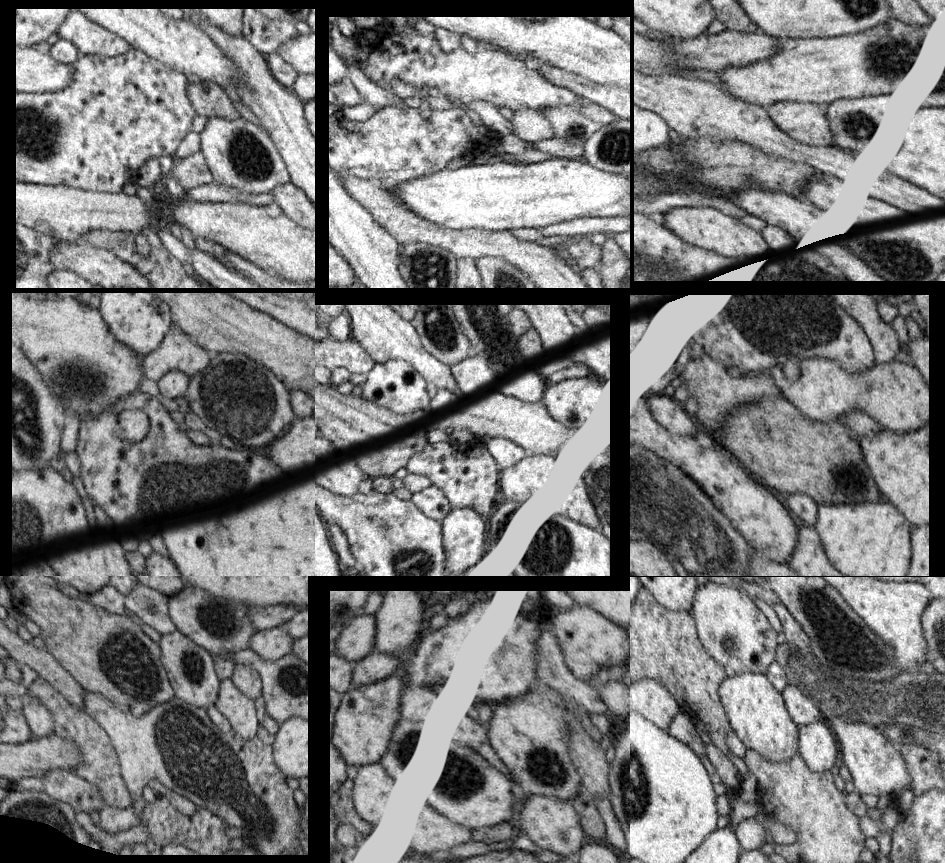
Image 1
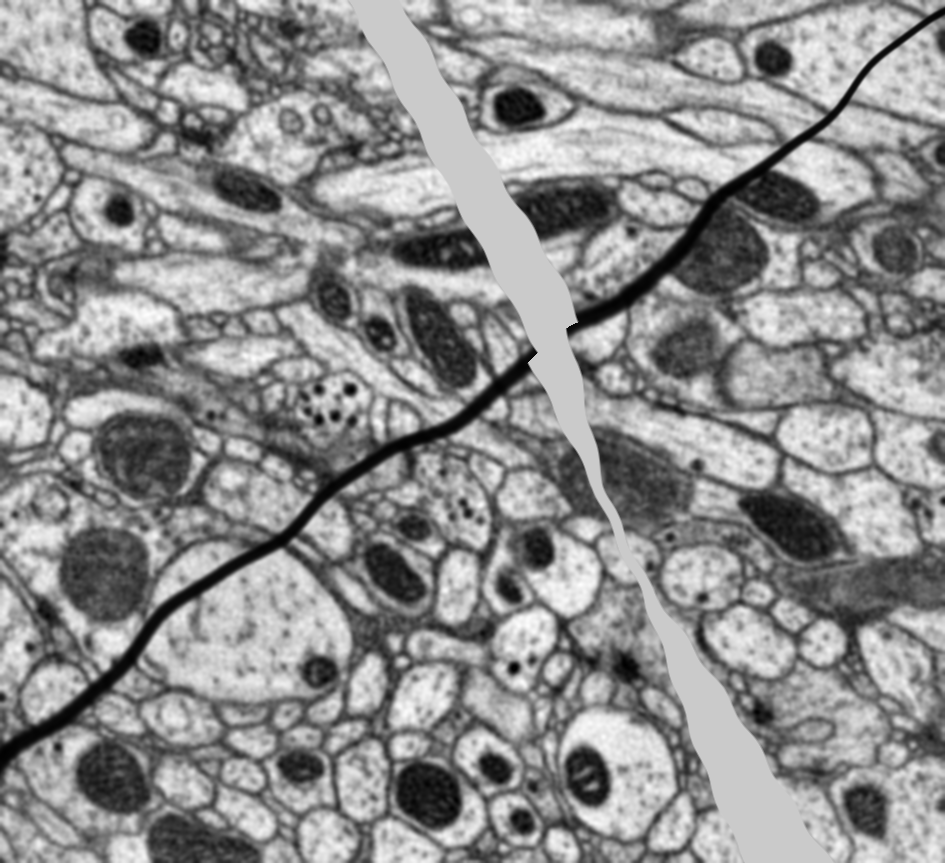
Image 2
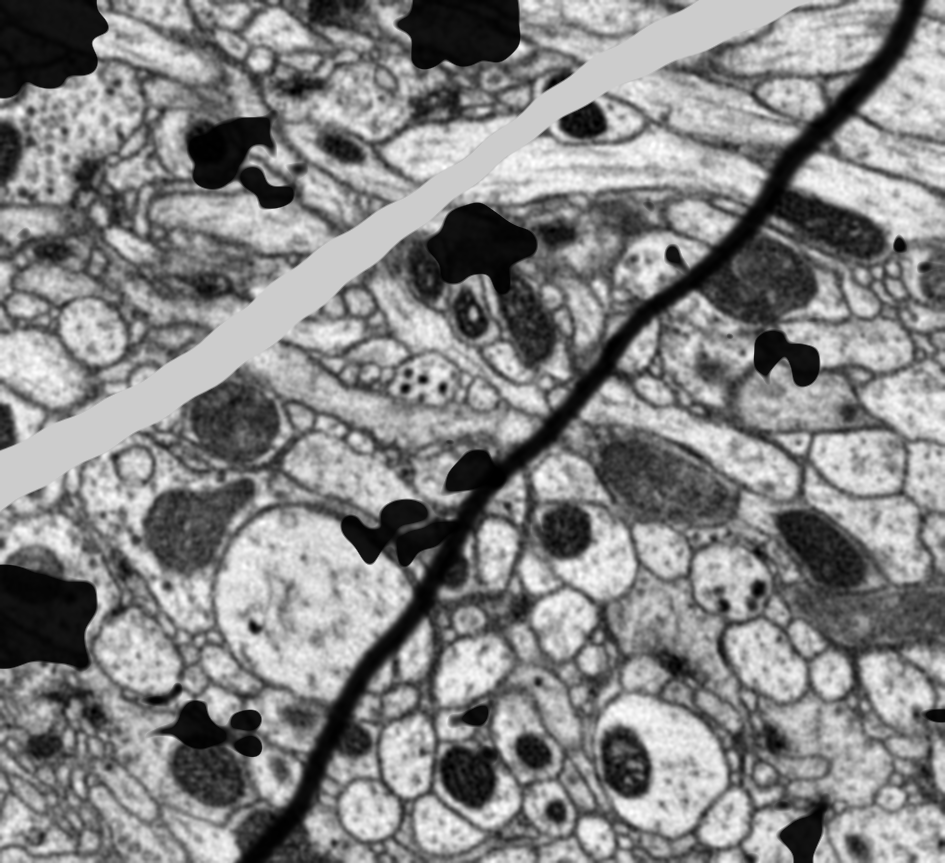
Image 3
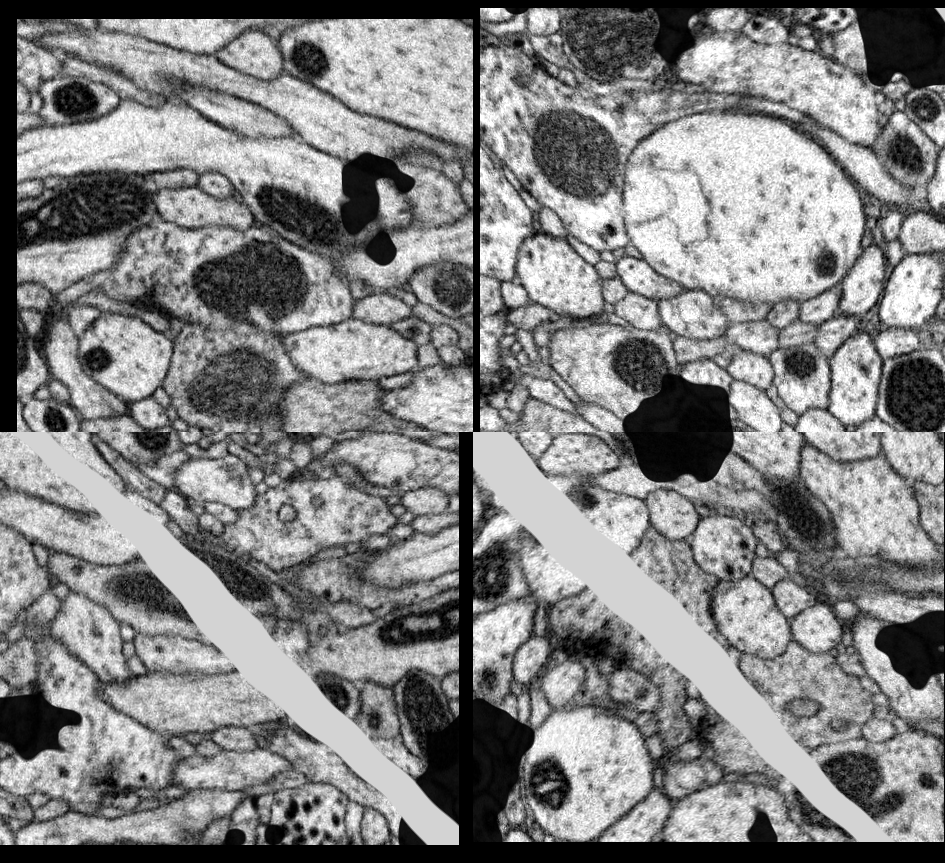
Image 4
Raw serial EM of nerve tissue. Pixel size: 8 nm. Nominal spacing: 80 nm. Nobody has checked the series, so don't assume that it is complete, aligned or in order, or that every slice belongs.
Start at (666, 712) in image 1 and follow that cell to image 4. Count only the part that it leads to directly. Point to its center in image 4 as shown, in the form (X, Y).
(563, 684)

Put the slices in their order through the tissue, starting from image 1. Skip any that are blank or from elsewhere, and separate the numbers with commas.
1, 3, 2, 4

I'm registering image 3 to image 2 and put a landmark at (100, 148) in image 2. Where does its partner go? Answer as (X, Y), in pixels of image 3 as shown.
(189, 87)

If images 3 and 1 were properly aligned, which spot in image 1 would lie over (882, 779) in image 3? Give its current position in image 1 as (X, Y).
(853, 855)

